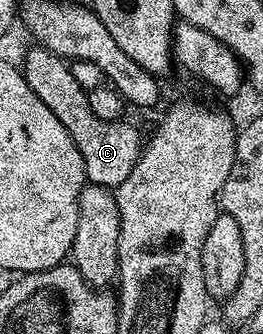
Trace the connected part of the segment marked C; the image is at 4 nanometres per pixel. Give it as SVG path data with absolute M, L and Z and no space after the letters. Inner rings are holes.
M34 43L27 48L26 57L23 59L20 68L28 87L32 87L32 91L36 91L39 99L48 106L48 111L52 111L52 115L56 115L56 119L60 119L64 131L68 131L68 135L72 135L72 143L76 143L76 151L80 151L80 159L84 159L87 182L92 185L105 185L107 187L116 187L120 183L124 183L124 179L128 179L132 167L136 167L138 156L142 154L144 137L138 134L137 127L129 125L129 120L126 119L121 121L99 119L92 112L92 107L88 107L88 90L80 87L80 83L76 83L76 78L72 75L66 58L57 57L56 54L48 51L42 45Z

